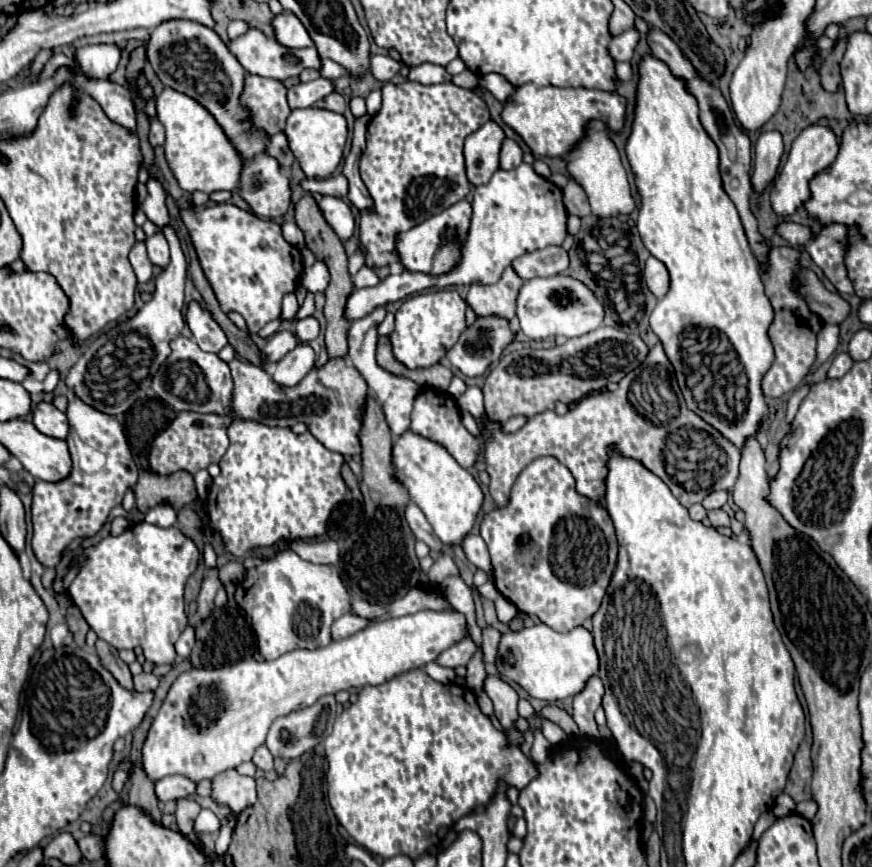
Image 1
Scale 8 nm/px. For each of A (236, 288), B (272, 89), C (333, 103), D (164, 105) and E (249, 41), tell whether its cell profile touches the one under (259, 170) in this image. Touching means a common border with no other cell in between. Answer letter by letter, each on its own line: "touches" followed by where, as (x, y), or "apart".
A: touches (261, 217)
B: touches (247, 111)
C: apart
D: touches (217, 122)
E: touches (235, 57)

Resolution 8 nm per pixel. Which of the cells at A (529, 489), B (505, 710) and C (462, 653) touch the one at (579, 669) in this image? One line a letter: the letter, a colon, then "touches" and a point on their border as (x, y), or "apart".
A: touches (556, 630)
B: touches (503, 678)
C: apart

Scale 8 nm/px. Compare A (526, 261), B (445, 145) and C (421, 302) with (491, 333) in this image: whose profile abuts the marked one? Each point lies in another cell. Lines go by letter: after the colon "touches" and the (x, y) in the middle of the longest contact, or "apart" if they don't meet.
A: apart
B: apart
C: touches (454, 344)

